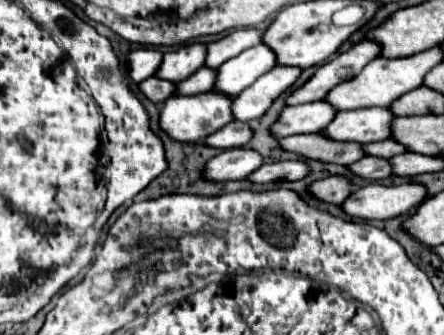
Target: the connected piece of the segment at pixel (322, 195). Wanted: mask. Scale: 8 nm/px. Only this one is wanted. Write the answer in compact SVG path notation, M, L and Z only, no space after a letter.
M330 175L310 185L310 193L326 203L342 203L352 193L352 181L342 175Z

